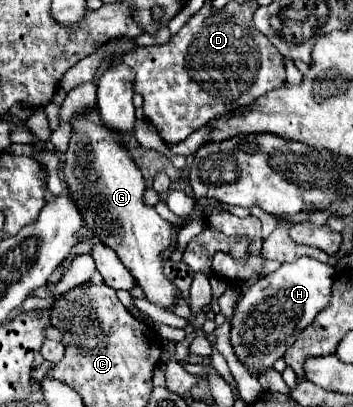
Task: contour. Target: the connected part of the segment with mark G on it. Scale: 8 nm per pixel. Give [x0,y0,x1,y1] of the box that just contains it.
[64,109,182,311]

